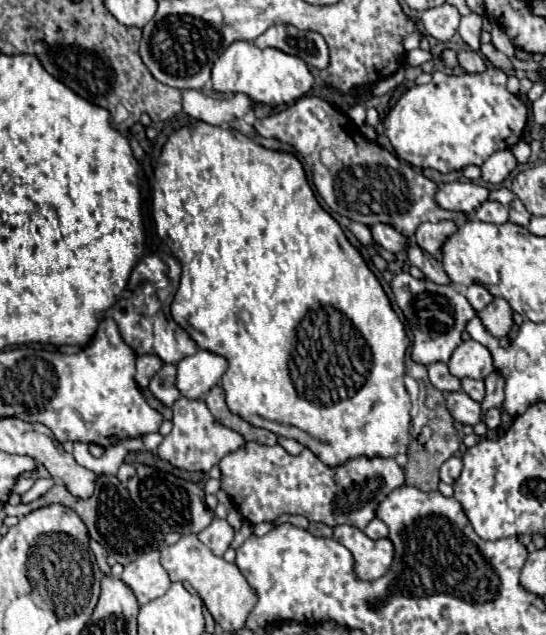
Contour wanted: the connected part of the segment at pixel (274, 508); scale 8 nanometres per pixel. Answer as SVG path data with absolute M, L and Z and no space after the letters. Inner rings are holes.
M255 441L225 455L219 469L221 489L227 491L241 515L253 525L275 521L289 513L303 515L309 521L319 521L329 527L347 523L365 529L375 517L375 505L379 505L395 487L403 485L403 469L393 457L355 457L343 465L327 467L309 449L303 449L293 457L281 445L269 447Z

